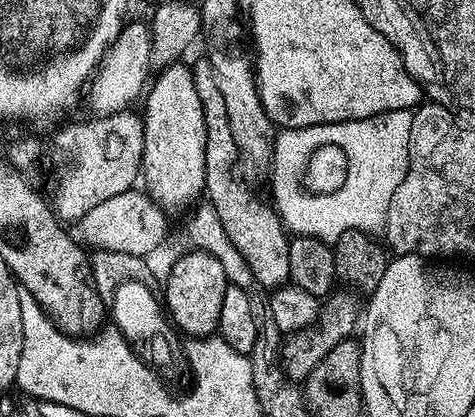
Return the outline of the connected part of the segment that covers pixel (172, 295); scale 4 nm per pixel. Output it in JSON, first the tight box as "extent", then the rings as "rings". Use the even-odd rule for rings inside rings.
{"extent":[164,249,227,339],"rings":[[[202,249],[189,251],[170,269],[166,277],[166,297],[164,293],[164,309],[169,320],[179,330],[187,333],[190,339],[205,339],[217,334],[220,323],[220,307],[224,304],[224,291],[227,279],[224,267],[220,267],[217,259],[212,259]]]}

